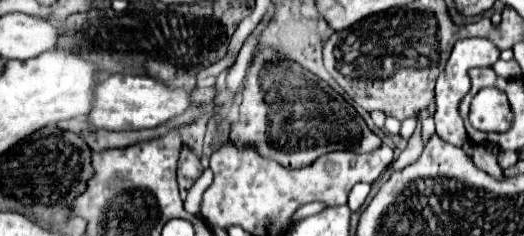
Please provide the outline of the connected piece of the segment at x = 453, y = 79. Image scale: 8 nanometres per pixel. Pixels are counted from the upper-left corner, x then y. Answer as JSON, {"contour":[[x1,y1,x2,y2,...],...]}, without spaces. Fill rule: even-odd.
{"contour":[[464,38,464,40,458,40,454,44,450,60,448,60,444,72,436,80,436,114,434,114,434,120,436,120,436,134,444,142,454,144,454,146,462,146,462,142,468,138,464,124,462,124,462,116,458,112,460,100,470,90,468,70,474,66,494,66,498,62,498,58,500,58,500,50,488,38]]}

